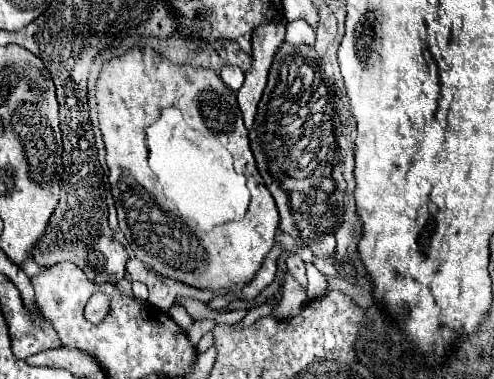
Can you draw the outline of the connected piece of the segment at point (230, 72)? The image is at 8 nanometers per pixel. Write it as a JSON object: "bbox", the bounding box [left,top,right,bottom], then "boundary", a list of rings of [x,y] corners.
{"bbox":[221,67,243,91],"boundary":[[[225,67],[221,71],[223,83],[227,83],[227,87],[231,87],[231,91],[239,91],[243,85],[243,71],[237,67]]]}

